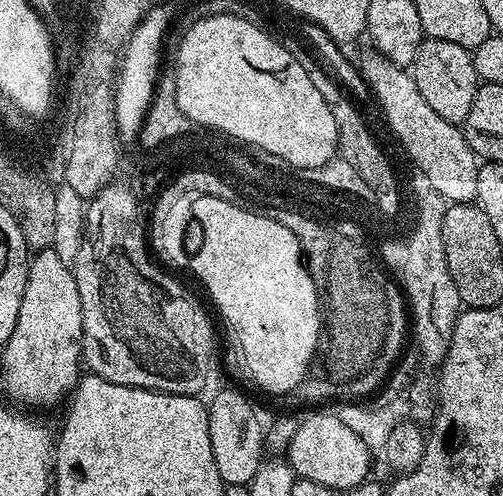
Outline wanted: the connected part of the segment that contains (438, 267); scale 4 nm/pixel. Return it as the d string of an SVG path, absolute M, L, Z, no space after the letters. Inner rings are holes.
M415 175L411 177L411 197L415 203L415 211L421 211L419 215L413 215L411 219L411 231L409 232L409 241L407 247L411 247L411 253L401 253L401 249L393 249L393 255L384 255L384 263L390 274L398 279L400 288L405 294L409 311L411 314L411 331L413 341L415 339L419 350L420 358L431 367L442 364L443 359L448 353L448 341L452 337L452 331L455 328L456 318L459 316L462 308L460 294L457 293L457 287L453 284L452 275L449 273L448 262L445 261L444 243L441 241L441 225L444 215L450 207L448 200L441 196L437 190L429 185L427 178Z

